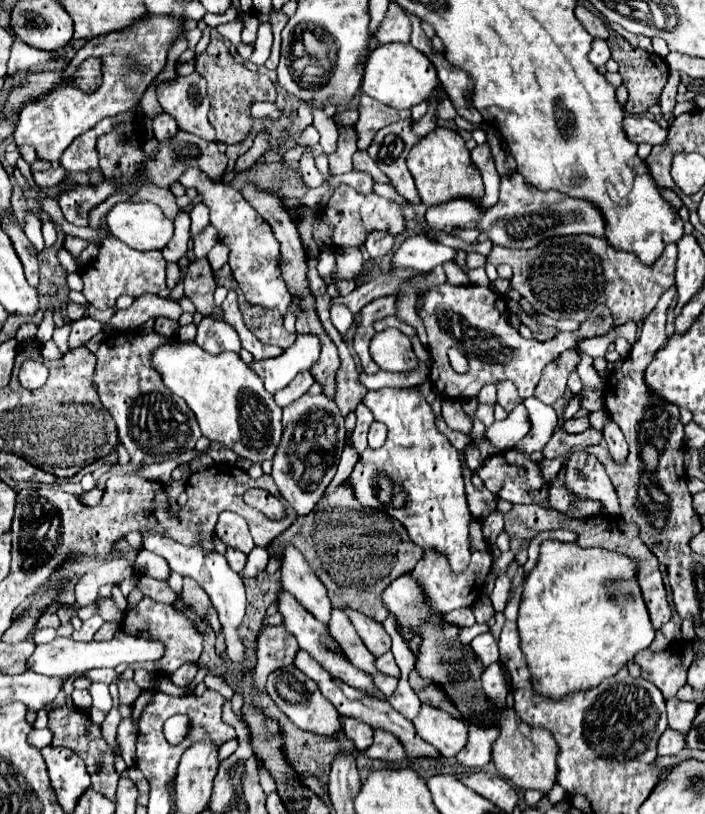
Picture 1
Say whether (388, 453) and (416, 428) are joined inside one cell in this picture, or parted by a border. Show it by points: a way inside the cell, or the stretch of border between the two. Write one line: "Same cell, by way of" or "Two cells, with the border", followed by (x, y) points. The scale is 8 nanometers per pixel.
Same cell, by way of (417, 451)

